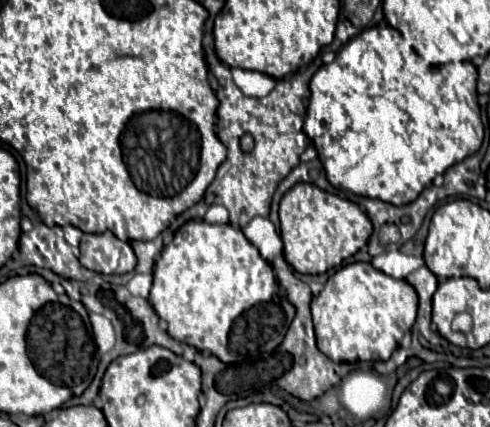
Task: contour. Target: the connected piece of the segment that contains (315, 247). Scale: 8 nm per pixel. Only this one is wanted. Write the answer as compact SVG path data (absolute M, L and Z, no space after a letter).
M298 183L282 197L280 225L288 265L298 273L310 275L340 267L344 259L352 257L362 245L366 245L372 233L370 219L358 209L356 203L328 195L310 183Z

